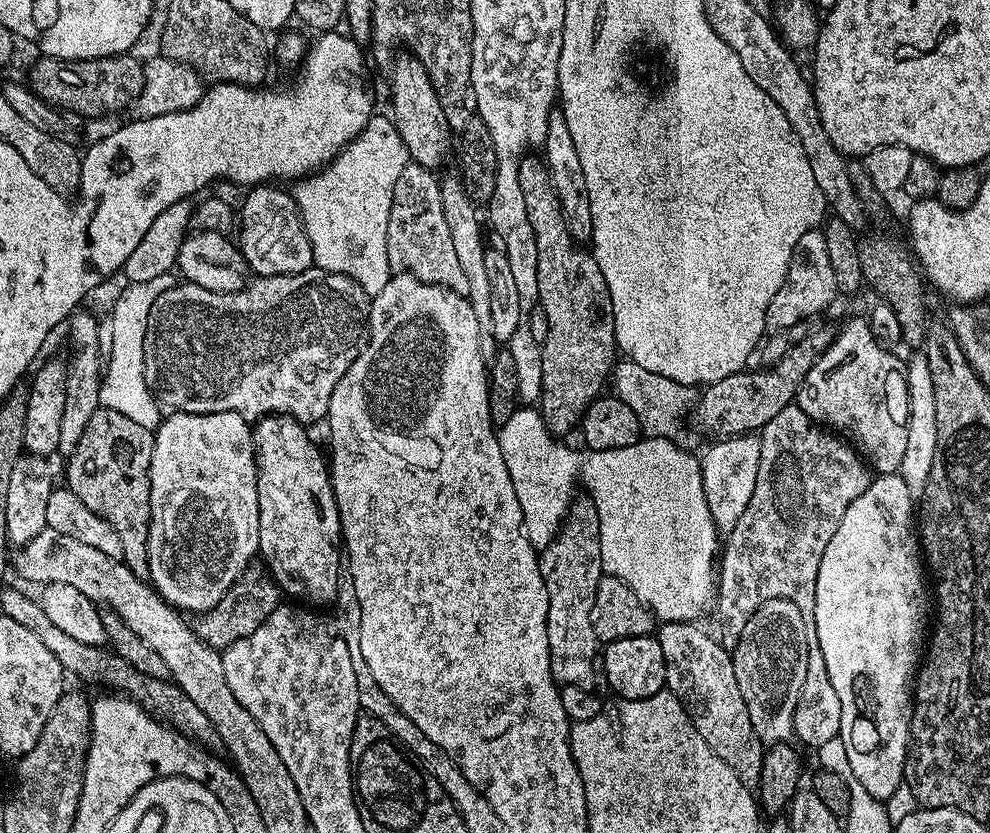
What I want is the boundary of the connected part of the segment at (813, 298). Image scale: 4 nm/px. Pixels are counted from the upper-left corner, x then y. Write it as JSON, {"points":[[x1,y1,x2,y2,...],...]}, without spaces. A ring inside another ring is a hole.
{"points":[[813,230,802,234,788,267,786,282,782,282,768,307,768,324,781,329,794,326,799,320,812,320,823,308,831,306,835,296,838,296,838,289,834,270,830,266,830,254,826,254,823,231]]}

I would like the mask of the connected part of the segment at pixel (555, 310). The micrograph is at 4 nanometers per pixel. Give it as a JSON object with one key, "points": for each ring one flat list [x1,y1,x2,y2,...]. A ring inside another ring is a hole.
{"points":[[525,155,521,162,518,182,526,198,526,214,530,214,530,226,534,226,534,238,538,246,538,258,534,261,536,292,540,295,538,307,546,314,548,323,546,342,540,346,542,386,538,411,544,420,544,425,552,431,553,436,564,438,567,437,567,432,572,432,575,428,577,431,588,405,605,391,606,381,611,377,612,369,617,363,614,306,610,302,610,290,606,286,606,278,602,278,602,270,598,270,598,262,591,251,584,249,583,252,580,249,583,247,572,237,566,226,564,207,560,205,560,200,554,194,547,163,539,155,536,155,537,157,532,155]]}

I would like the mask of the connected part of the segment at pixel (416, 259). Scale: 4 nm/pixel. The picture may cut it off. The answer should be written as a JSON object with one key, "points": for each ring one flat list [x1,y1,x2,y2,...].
{"points":[[410,162,394,182,394,198,390,202,390,222,386,226,388,261,397,273,417,276,428,284,449,288,452,292,467,293,468,283,442,214,440,180,431,168]]}

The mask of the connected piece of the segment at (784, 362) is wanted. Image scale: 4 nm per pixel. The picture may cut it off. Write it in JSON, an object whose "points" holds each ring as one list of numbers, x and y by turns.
{"points":[[813,327,812,331,806,334,806,338,802,338,802,342,786,350,786,354,778,358,778,362,760,370,764,372,751,372,751,370,736,372,732,376,707,385,703,389,704,397,701,398,700,405,697,408,695,405,694,408,694,412,704,419,705,430,717,432,715,435,720,438,742,436,762,430,766,422,770,422,770,418,776,417,780,411,786,410,788,404,795,401,796,391,810,374,814,362,818,362,820,355,832,345,836,334,835,327]]}

